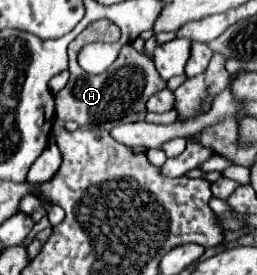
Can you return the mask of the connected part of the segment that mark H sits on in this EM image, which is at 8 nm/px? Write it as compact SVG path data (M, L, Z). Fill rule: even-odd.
M107 19L91 23L71 45L69 45L69 81L55 95L55 117L59 121L75 121L77 125L99 125L107 121L117 121L131 113L143 113L145 103L153 93L159 93L167 87L167 81L161 81L153 59L135 51L129 43L121 47L117 61L101 75L85 73L77 63L77 53L83 45L91 41L119 41L121 31Z

